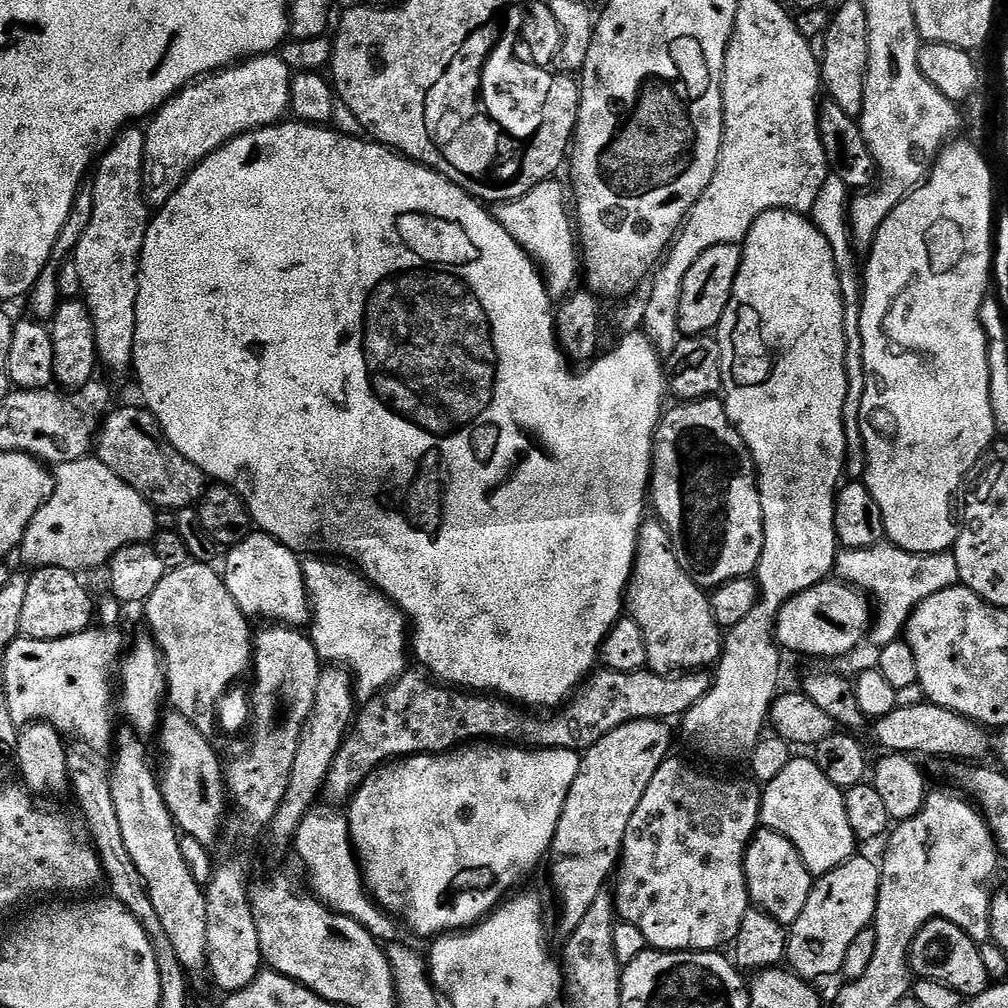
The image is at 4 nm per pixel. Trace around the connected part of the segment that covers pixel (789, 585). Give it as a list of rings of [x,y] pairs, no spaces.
[[[786,208],[762,213],[742,242],[740,269],[718,329],[724,409],[756,464],[760,486],[764,549],[754,573],[758,599],[754,610],[750,610],[738,626],[727,629],[711,688],[682,717],[689,742],[716,760],[747,757],[765,735],[772,701],[781,687],[782,649],[776,638],[780,607],[798,593],[810,590],[815,584],[823,584],[833,575],[836,566],[836,493],[842,484],[840,475],[844,472],[844,459],[850,456],[843,426],[847,394],[843,308],[834,251],[811,219]]]

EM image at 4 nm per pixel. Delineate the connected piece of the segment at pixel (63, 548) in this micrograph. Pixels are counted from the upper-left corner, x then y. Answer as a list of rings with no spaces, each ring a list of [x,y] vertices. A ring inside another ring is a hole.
[[[85,458],[57,464],[54,468],[54,487],[47,502],[34,514],[18,549],[26,563],[38,568],[65,568],[84,574],[87,568],[103,569],[118,550],[127,544],[143,544],[151,541],[158,532],[157,509],[138,490],[134,490],[110,466],[95,458]]]

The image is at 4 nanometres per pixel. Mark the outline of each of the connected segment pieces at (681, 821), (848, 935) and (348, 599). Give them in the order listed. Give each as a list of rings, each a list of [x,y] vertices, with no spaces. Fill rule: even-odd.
[[[669,758],[658,766],[654,778],[650,778],[650,786],[646,786],[646,794],[642,794],[642,802],[638,802],[638,810],[634,810],[634,818],[630,818],[630,826],[626,826],[626,838],[624,849],[620,852],[620,863],[614,873],[614,903],[616,914],[620,920],[630,922],[642,930],[646,938],[648,948],[657,952],[714,952],[723,949],[723,944],[731,945],[738,934],[743,916],[750,909],[748,899],[748,887],[744,881],[744,851],[748,849],[748,843],[756,835],[761,827],[760,822],[760,798],[761,785],[751,779],[745,780],[719,780],[716,776],[707,776],[680,760]]]
[[[857,854],[813,883],[806,906],[787,933],[787,963],[809,982],[837,975],[850,942],[875,921],[880,889],[880,864]],[[792,963],[792,964],[791,964]]]
[[[328,560],[303,561],[310,597],[310,639],[321,661],[351,672],[359,699],[367,702],[395,684],[409,667],[410,625],[404,613],[359,571]]]

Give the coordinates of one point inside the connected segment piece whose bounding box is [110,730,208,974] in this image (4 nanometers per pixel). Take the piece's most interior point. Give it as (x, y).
(151, 835)

